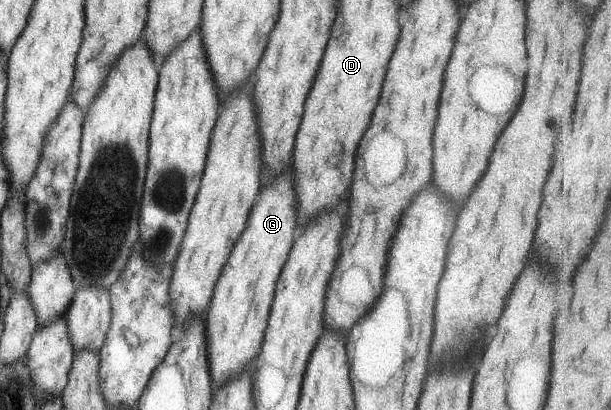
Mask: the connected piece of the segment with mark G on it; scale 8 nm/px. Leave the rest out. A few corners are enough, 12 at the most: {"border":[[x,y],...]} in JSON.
{"border":[[260,185],[204,313],[212,391],[254,364],[298,232]]}

